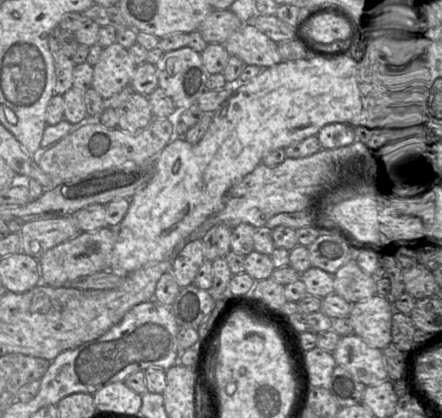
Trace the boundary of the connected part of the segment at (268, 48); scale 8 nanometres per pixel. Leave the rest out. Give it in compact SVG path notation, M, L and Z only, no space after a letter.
M249 23L234 32L224 47L230 56L238 57L246 65L268 68L282 62L278 44Z

